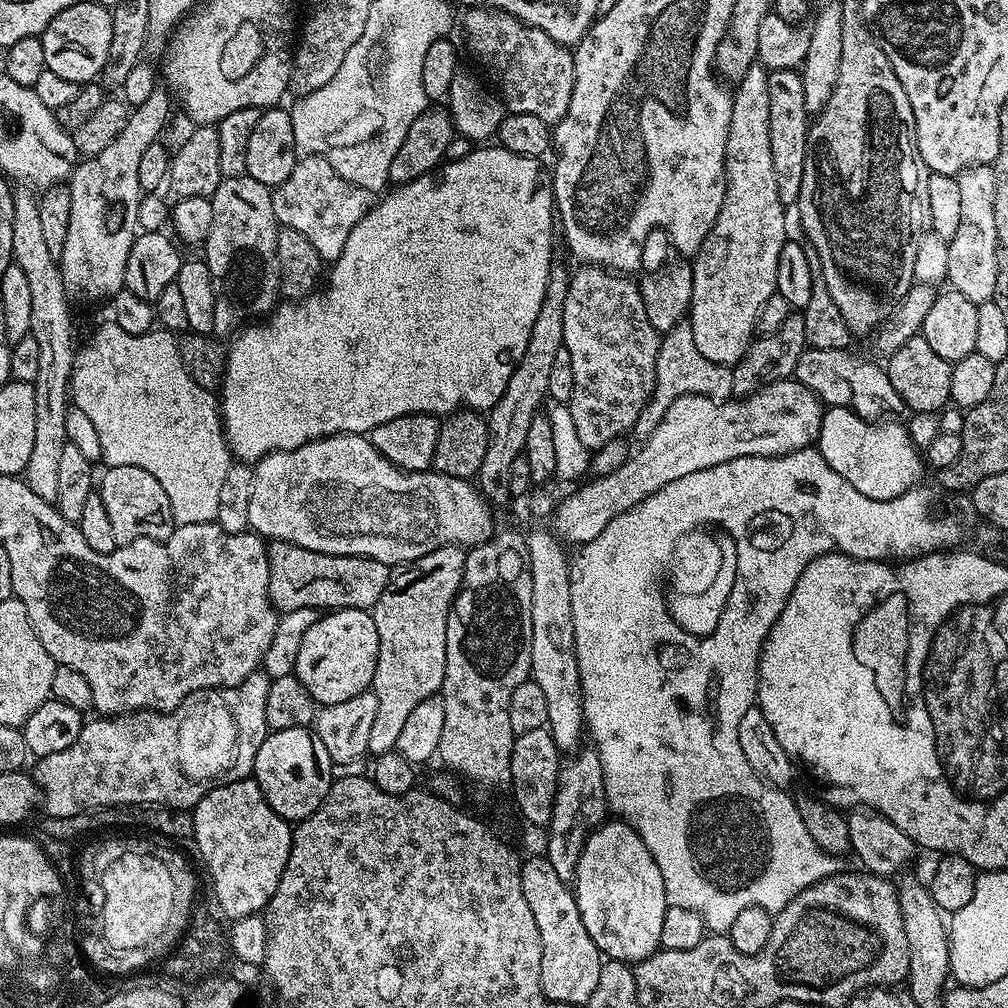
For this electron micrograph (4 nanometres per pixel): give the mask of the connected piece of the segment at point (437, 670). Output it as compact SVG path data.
M447 544L413 560L391 577L382 598L370 609L378 629L378 662L370 691L378 698L378 711L370 725L368 752L373 757L396 747L406 718L426 698L443 689L446 674L446 626L464 573L463 547Z

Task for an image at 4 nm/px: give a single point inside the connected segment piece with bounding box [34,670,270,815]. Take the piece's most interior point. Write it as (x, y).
(142, 758)

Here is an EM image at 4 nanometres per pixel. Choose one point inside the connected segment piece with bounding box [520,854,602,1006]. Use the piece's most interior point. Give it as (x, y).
(571, 961)

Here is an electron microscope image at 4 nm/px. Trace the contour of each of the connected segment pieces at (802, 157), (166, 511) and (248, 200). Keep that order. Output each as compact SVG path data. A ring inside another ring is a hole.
M769 71L770 86L770 154L774 154L774 179L778 181L778 198L786 206L799 201L802 190L802 170L806 162L806 146L810 113L806 110L806 97L802 91L802 75L799 71Z
M114 466L103 469L104 477L98 480L98 495L102 498L102 506L106 506L106 514L114 529L117 545L129 544L135 540L169 540L177 528L174 510L170 510L170 497L162 490L162 482L150 474L150 470L142 470L142 466Z
M247 174L226 176L210 199L214 210L214 226L210 226L210 234L204 239L202 259L208 263L210 278L214 282L214 326L217 333L235 333L241 326L267 317L282 300L280 263L276 253L278 225L274 214L272 189Z

